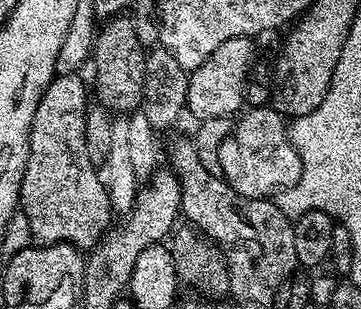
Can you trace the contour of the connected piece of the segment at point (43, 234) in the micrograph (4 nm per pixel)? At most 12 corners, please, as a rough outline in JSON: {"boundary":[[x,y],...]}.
{"boundary":[[90,88],[34,110],[18,208],[37,245],[91,250],[114,211],[86,150]]}

